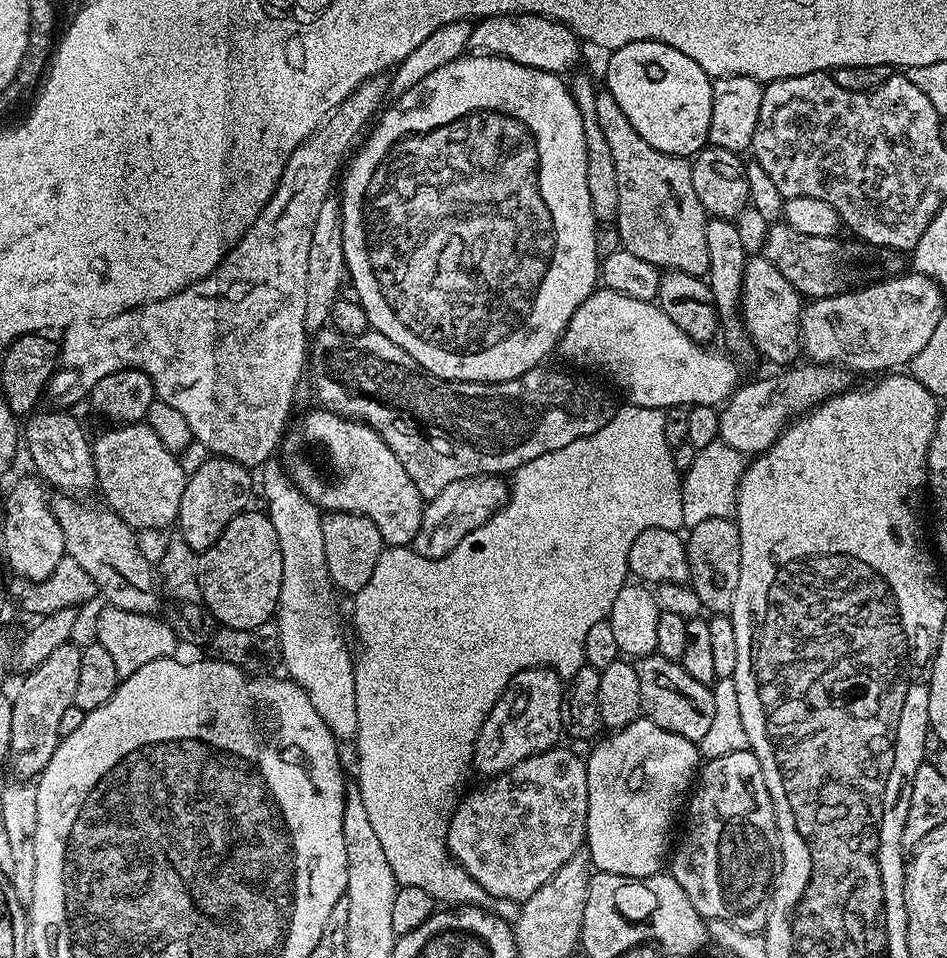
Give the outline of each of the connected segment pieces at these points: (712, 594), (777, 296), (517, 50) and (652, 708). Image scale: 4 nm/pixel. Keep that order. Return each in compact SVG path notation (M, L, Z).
M706 518L698 526L687 529L686 547L688 550L688 579L694 594L698 596L702 609L712 614L728 614L732 611L734 590L738 590L738 570L742 570L742 542L740 525L732 518Z
M762 254L749 255L744 264L744 289L740 292L742 301L742 323L752 339L752 347L776 366L788 366L802 352L800 343L800 314L802 297L800 293L782 278L778 268Z
M485 16L472 24L468 48L476 54L510 58L522 66L537 68L543 72L571 73L580 60L581 41L576 33L564 24L549 20L547 16Z
M659 654L639 657L635 665L642 690L643 715L674 734L682 734L682 738L687 740L698 742L706 738L714 719L712 688L702 682L694 682L680 663Z

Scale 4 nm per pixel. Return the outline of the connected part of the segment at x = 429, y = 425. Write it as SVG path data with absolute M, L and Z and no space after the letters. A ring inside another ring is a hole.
M330 326L321 328L310 340L310 376L311 372L316 379L316 396L320 399L317 401L330 412L370 425L394 450L394 458L402 462L402 470L410 474L425 498L442 494L450 482L458 482L464 476L503 473L504 460L523 462L562 450L562 446L570 446L570 442L578 442L578 438L586 438L606 426L617 409L602 389L564 372L551 372L548 366L493 384L443 380L414 362L402 346L375 330L361 336L343 336Z

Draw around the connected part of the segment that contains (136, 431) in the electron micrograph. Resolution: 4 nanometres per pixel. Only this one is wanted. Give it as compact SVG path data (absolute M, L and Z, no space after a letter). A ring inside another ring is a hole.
M146 422L112 426L109 432L95 437L92 444L92 457L96 471L98 492L104 495L103 503L116 512L133 530L140 528L168 528L177 523L182 502L182 490L186 473L182 470L177 453L164 446L154 430Z

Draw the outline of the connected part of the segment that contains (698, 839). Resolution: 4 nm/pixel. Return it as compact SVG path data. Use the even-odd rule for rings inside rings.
M749 750L722 754L722 758L707 761L687 801L683 820L684 833L680 836L680 845L677 848L675 845L670 856L670 874L678 886L686 890L686 898L690 898L694 910L698 910L705 921L733 924L743 932L763 933L780 862L780 832L776 828L776 807L772 805L762 766L754 753Z

